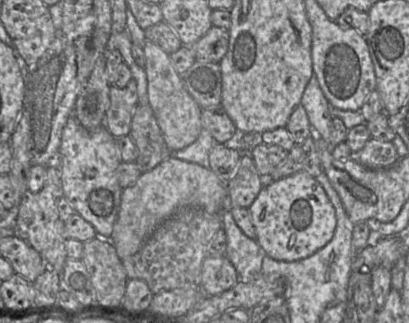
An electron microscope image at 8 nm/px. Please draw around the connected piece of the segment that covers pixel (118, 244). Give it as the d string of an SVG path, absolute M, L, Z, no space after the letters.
M173 157L167 158L150 171L142 172L136 182L124 188L121 193L119 212L111 235L118 257L124 260L136 254L166 219L184 207L199 207L211 214L230 210L226 182L211 169Z

